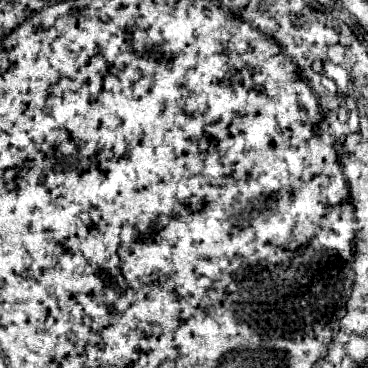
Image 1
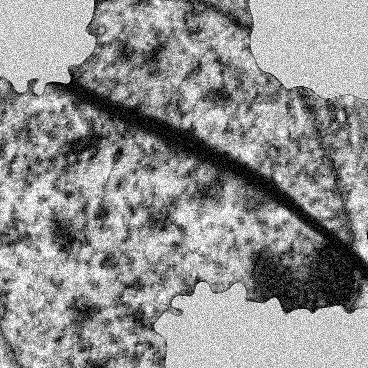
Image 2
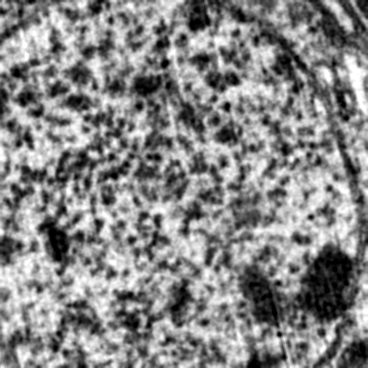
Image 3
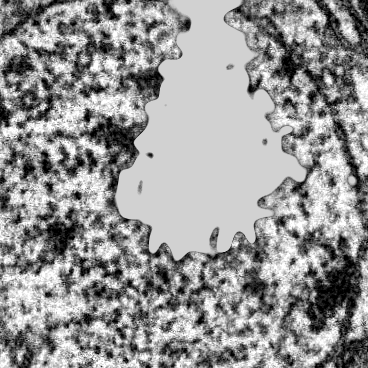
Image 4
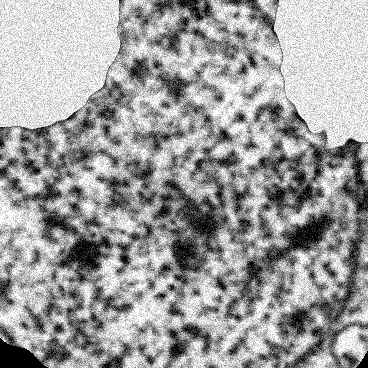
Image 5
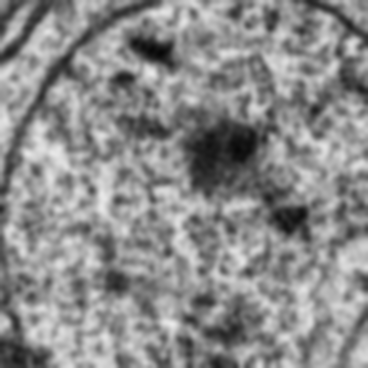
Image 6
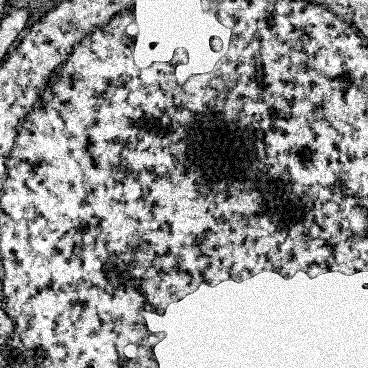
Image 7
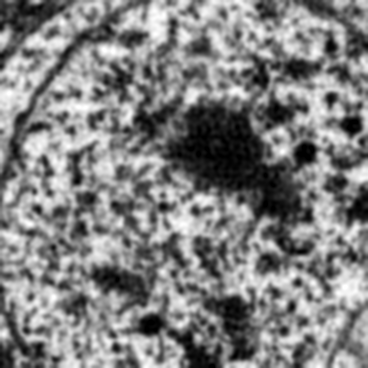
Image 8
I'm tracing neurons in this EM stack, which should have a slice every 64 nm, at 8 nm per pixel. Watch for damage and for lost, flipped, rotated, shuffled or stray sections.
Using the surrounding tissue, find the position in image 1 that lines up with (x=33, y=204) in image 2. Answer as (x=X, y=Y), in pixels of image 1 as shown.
(x=26, y=215)

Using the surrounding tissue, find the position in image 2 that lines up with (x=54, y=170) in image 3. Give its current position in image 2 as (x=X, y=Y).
(x=64, y=155)

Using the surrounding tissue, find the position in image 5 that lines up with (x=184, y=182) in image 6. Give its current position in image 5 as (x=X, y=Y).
(x=186, y=185)

